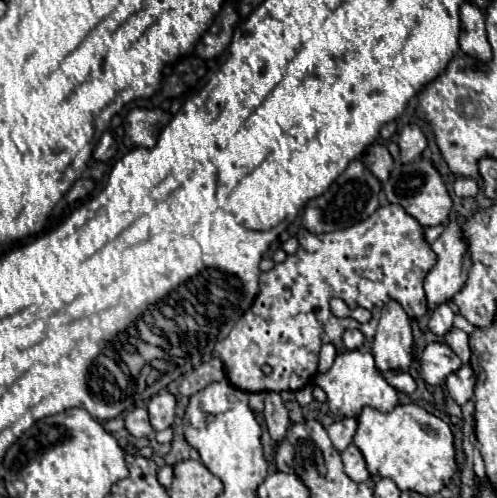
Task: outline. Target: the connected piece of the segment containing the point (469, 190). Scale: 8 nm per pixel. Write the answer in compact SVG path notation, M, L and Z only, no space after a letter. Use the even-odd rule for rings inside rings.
M459 177L454 182L453 190L459 197L474 197L480 191L480 187L477 180L473 178Z

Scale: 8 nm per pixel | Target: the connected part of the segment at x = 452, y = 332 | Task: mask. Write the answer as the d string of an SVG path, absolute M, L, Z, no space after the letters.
M450 328L450 330L446 332L444 340L446 340L446 344L448 344L456 354L458 354L458 358L460 358L464 364L468 364L468 360L470 360L468 334L464 334L464 332L458 330L458 328Z

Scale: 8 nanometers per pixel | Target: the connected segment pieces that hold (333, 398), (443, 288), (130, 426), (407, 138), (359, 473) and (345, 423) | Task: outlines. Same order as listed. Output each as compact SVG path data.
M344 350L336 356L330 370L316 374L314 384L328 394L328 406L338 416L358 416L364 406L372 406L380 412L390 412L398 404L398 390L390 386L374 364L374 356L362 350Z
M450 222L440 238L432 244L432 250L438 260L428 274L428 280L424 280L424 292L428 306L436 308L438 304L452 300L452 296L464 286L470 270L470 258L466 254L460 224Z
M134 408L132 412L128 412L124 416L124 424L126 424L126 430L134 438L144 438L144 436L150 436L152 434L152 426L148 422L146 408Z
M414 124L406 126L398 136L398 148L400 148L400 162L410 164L412 160L418 160L426 148L426 136L422 130Z
M350 444L344 452L342 452L342 462L344 462L344 470L346 474L356 480L356 482L366 482L370 478L368 470L366 470L366 462L364 462L364 456L362 452Z
M356 418L336 420L336 422L332 422L326 430L328 430L328 436L330 436L330 440L332 440L332 446L342 452L342 450L352 442L352 436L354 436L354 432L356 432Z

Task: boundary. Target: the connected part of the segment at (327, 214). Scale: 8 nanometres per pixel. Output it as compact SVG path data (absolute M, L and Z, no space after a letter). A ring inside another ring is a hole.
M354 160L322 196L318 196L306 204L304 216L302 216L302 226L312 234L348 228L352 224L366 220L378 206L380 206L380 182L364 168L364 164L360 160Z

